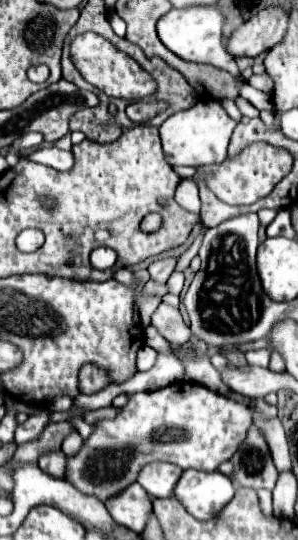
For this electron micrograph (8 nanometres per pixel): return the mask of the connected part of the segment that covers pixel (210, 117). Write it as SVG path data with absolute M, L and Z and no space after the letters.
M217 100L197 102L193 108L181 110L161 124L159 134L165 160L171 166L193 166L193 168L223 162L227 158L227 146L235 126L237 122L227 116L227 112L221 108Z

